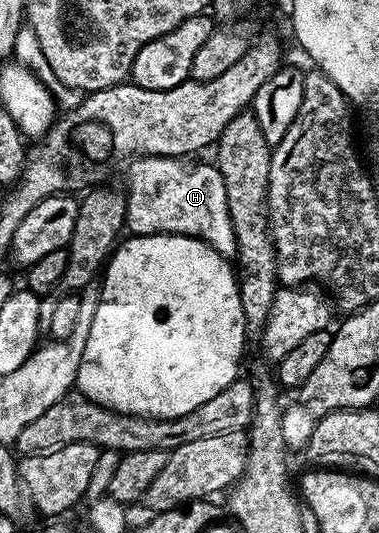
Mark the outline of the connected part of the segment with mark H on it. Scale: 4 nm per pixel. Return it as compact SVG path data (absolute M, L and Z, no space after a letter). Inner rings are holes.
M136 157L127 169L127 223L126 228L135 232L141 239L154 233L180 233L189 239L196 237L196 242L210 245L211 229L215 229L215 221L223 217L223 209L229 211L229 203L225 195L225 179L221 179L218 168L214 164L183 165L182 160L173 157Z

